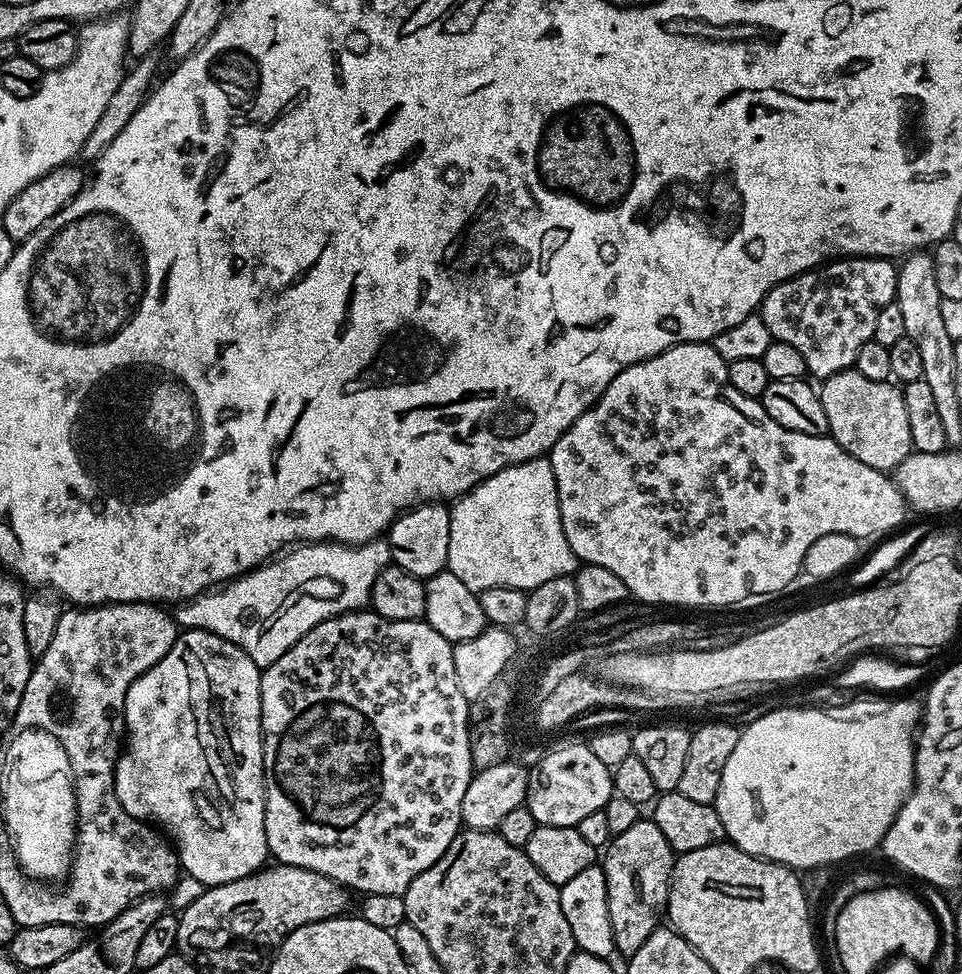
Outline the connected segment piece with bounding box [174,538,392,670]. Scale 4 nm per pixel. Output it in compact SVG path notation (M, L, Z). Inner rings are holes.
M384 538L369 540L366 544L304 542L253 568L251 572L227 581L219 590L201 592L193 600L183 601L175 609L174 619L177 625L203 628L205 632L213 632L234 642L234 646L241 648L263 670L278 662L278 658L282 658L282 654L286 654L294 642L298 642L322 621L341 616L344 612L363 609L372 599L374 578L378 578L378 574L382 574L382 570L386 570L391 563L392 551Z

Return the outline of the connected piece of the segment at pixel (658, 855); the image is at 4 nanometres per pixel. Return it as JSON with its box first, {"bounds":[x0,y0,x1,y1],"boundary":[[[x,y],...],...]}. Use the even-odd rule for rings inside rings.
{"bounds":[602,818,676,958],"boundary":[[[641,818],[636,820],[635,824],[630,826],[629,829],[624,830],[622,834],[613,836],[605,847],[602,854],[602,867],[606,874],[607,905],[610,906],[610,930],[614,934],[614,949],[617,953],[621,952],[621,957],[627,958],[635,954],[638,950],[638,946],[642,946],[642,942],[646,942],[646,938],[650,938],[650,934],[654,934],[654,930],[661,927],[662,917],[668,910],[669,882],[672,880],[675,857],[676,853],[669,846],[666,838],[663,837],[662,830],[658,829],[657,824],[651,818]]]}

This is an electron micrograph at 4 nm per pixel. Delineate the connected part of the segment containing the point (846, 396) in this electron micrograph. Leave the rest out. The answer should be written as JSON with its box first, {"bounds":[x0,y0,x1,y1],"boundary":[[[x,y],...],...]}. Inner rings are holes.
{"bounds":[818,367,914,472],"boundary":[[[850,367],[828,377],[819,385],[818,391],[822,410],[826,410],[828,435],[838,442],[838,446],[842,446],[842,450],[858,458],[858,462],[866,462],[866,466],[874,466],[879,472],[888,472],[896,469],[914,451],[910,438],[910,422],[906,418],[904,393],[895,383],[887,380],[874,382],[874,378],[865,378],[863,374],[856,372],[855,367]]]}

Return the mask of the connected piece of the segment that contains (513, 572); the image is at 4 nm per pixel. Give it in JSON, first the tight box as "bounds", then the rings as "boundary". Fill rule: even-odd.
{"bounds":[447,456,578,593],"boundary":[[[539,456],[533,460],[527,460],[521,464],[512,464],[509,468],[498,470],[498,474],[487,476],[480,484],[475,484],[469,492],[464,493],[451,505],[450,511],[450,550],[448,551],[447,571],[457,576],[468,589],[474,593],[482,593],[490,590],[494,586],[506,586],[507,588],[519,588],[521,590],[531,590],[542,586],[542,582],[550,582],[550,578],[559,576],[572,576],[578,567],[578,561],[574,550],[566,542],[566,534],[562,530],[562,518],[560,517],[560,503],[558,502],[558,486],[554,478],[551,459]]]}

